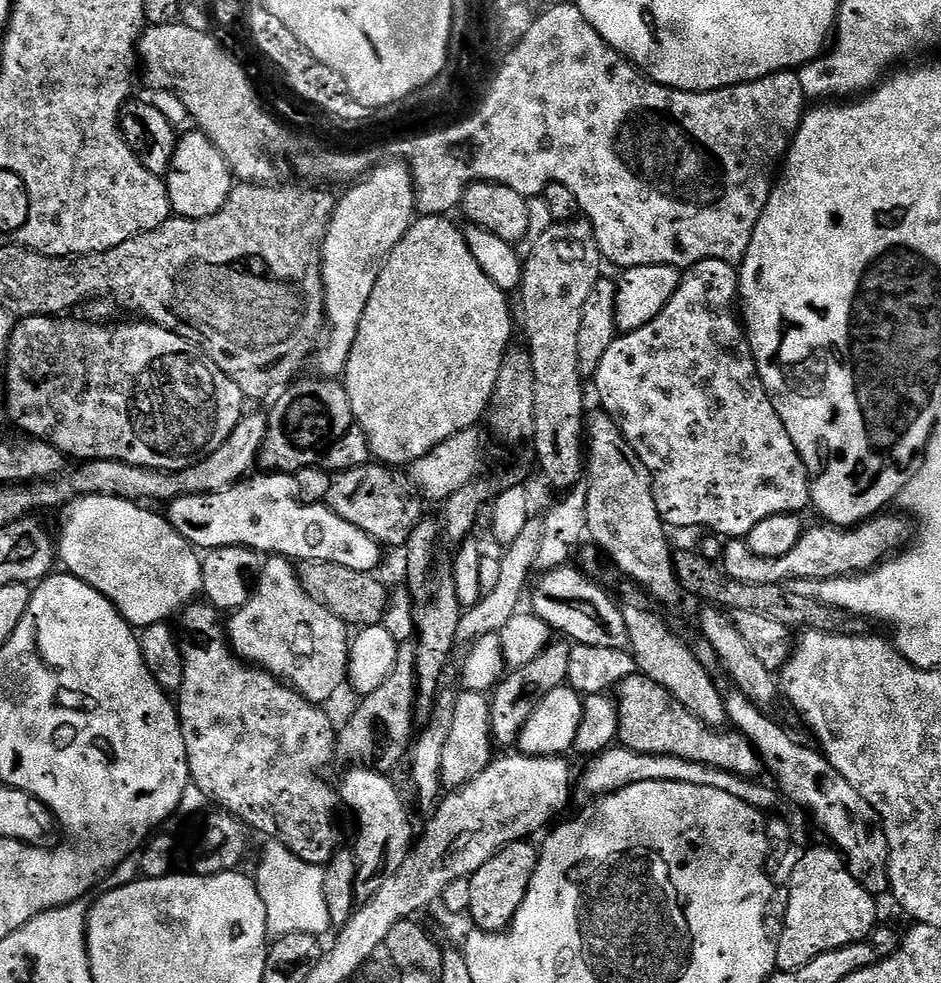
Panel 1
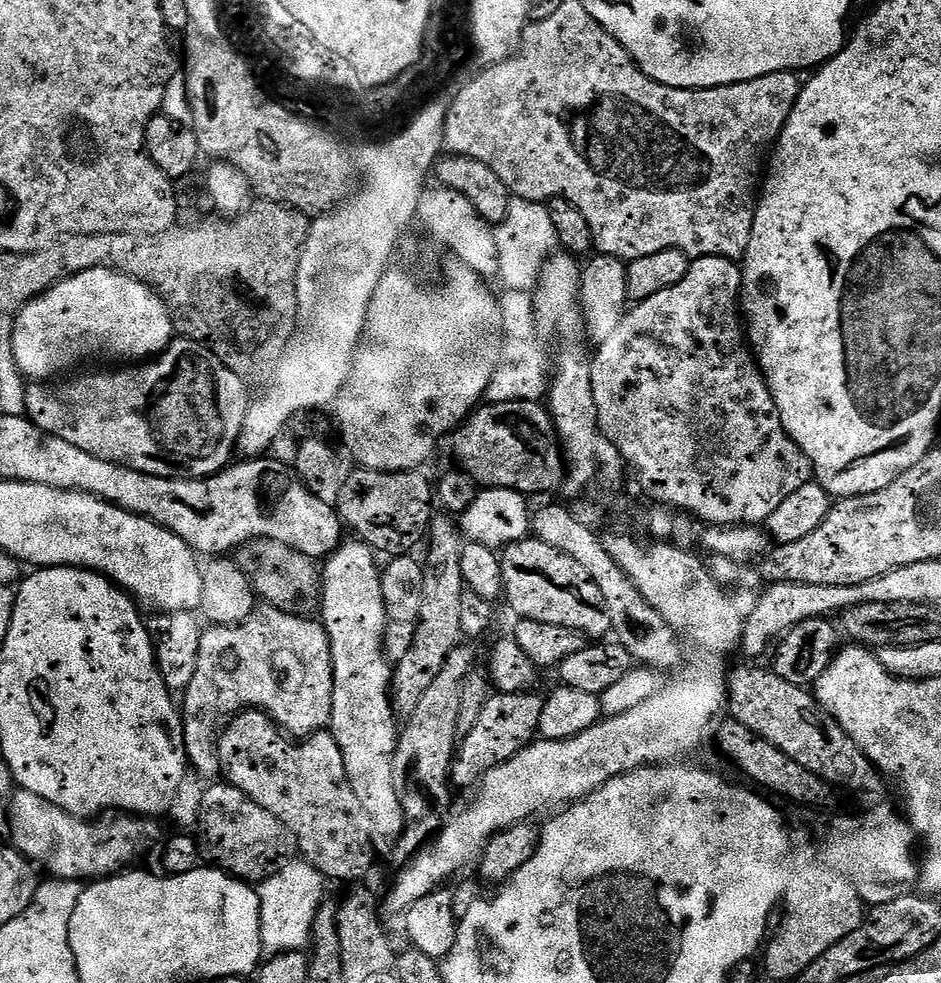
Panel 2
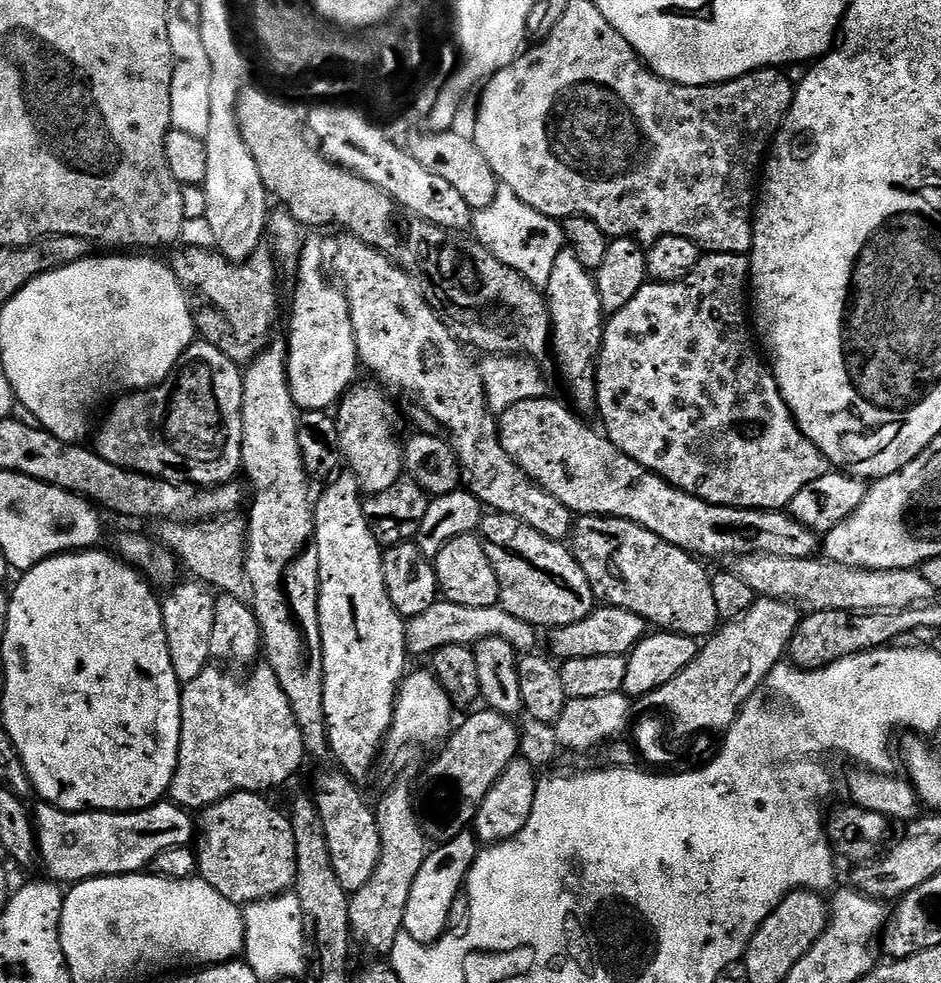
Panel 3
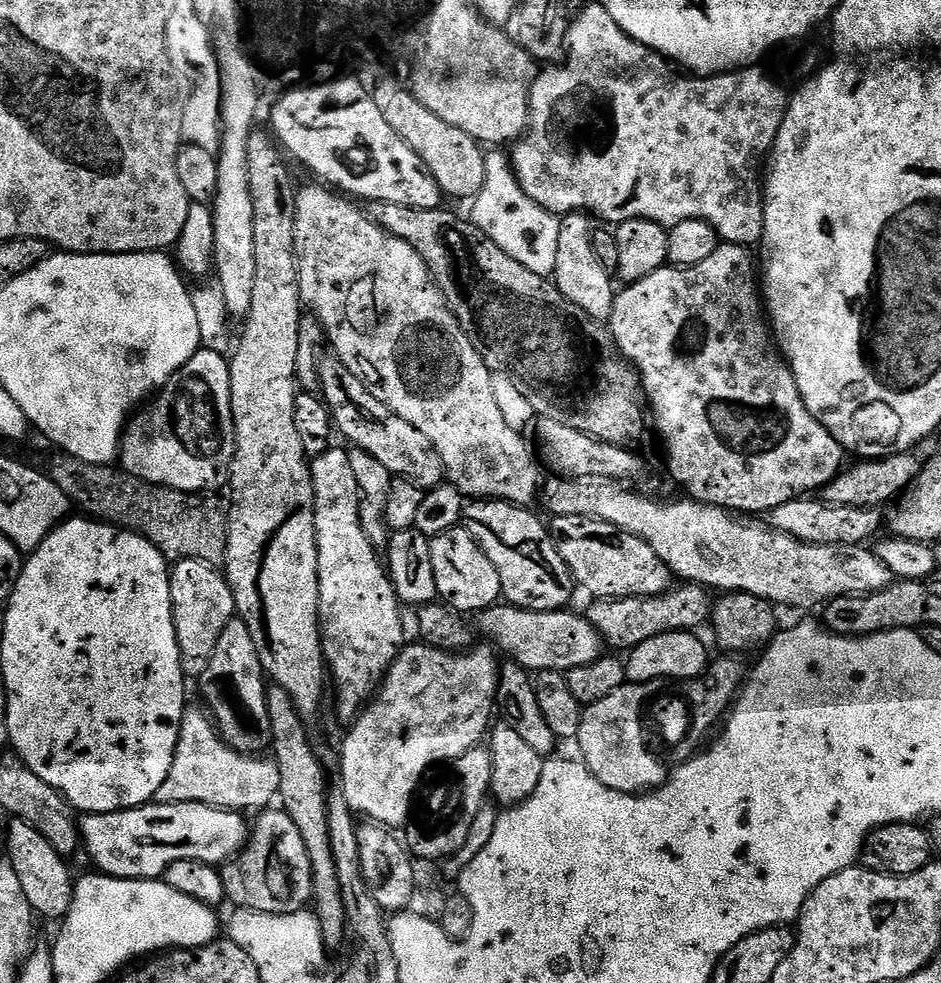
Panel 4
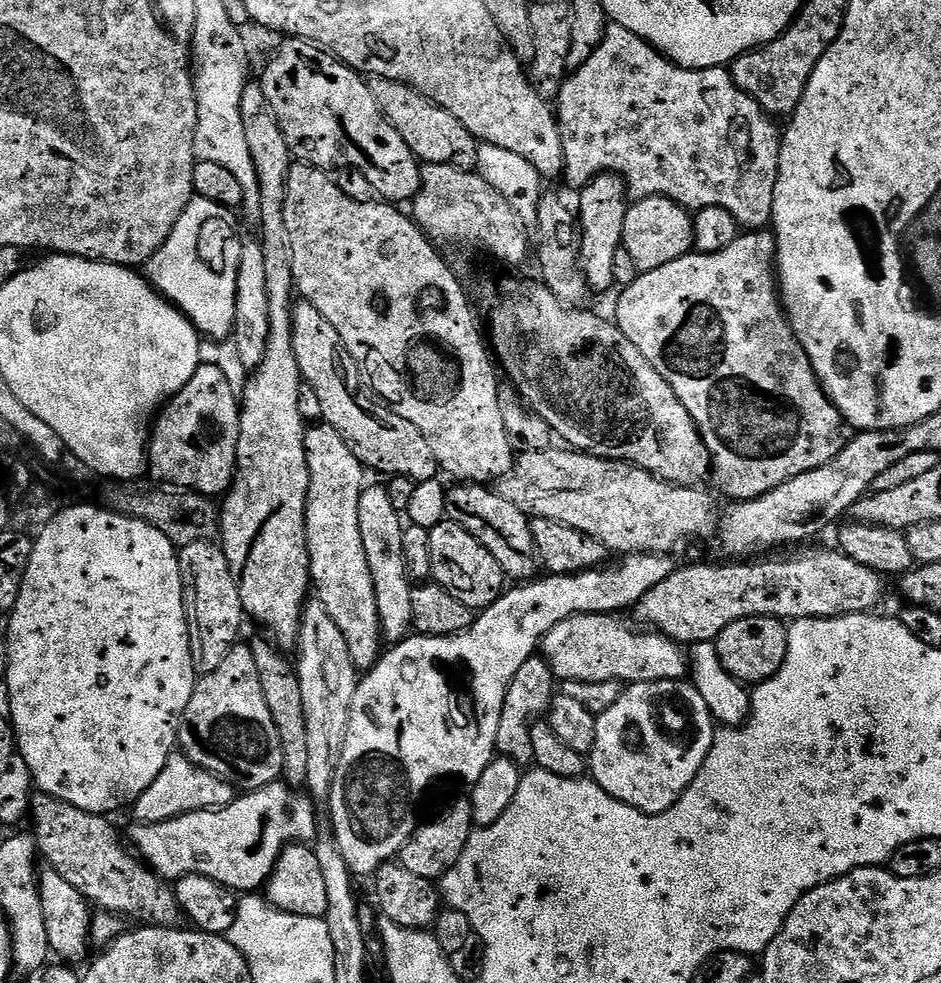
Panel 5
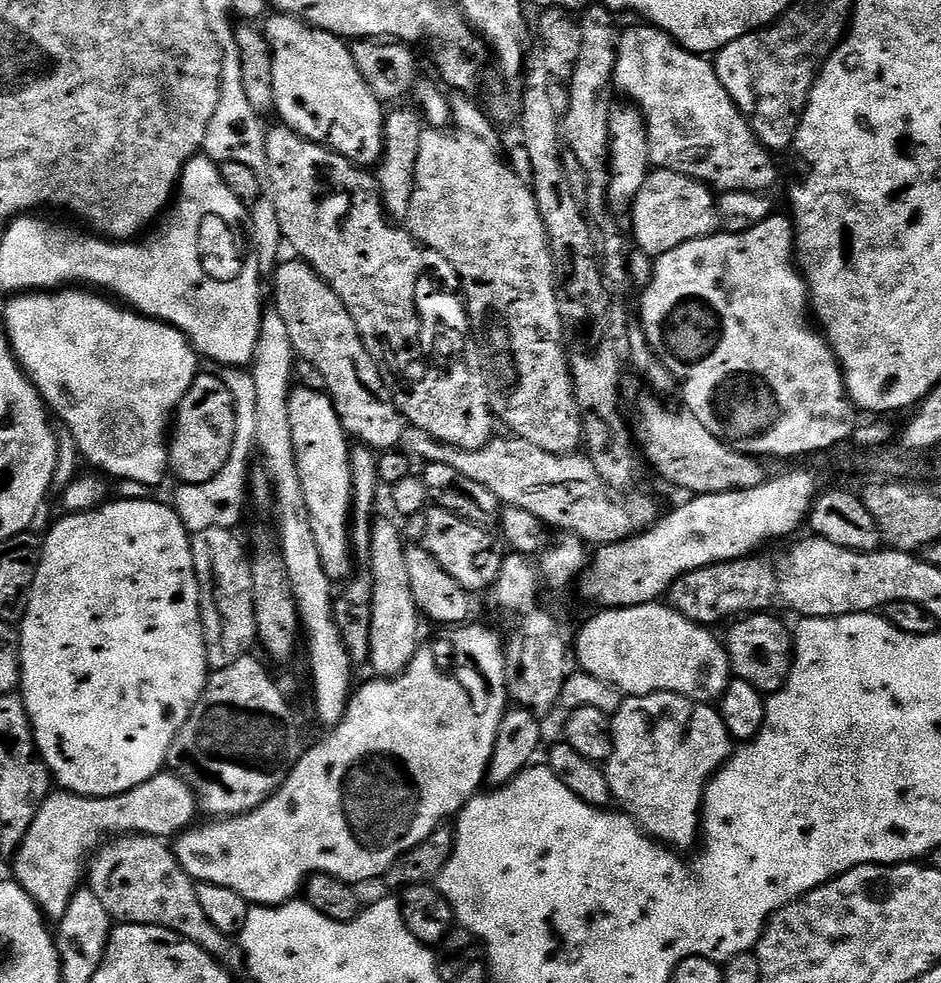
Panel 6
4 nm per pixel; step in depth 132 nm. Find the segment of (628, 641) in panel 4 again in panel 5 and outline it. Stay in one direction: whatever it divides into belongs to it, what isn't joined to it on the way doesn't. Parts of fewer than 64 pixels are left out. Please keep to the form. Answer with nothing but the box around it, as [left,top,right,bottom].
[634,548,885,646]

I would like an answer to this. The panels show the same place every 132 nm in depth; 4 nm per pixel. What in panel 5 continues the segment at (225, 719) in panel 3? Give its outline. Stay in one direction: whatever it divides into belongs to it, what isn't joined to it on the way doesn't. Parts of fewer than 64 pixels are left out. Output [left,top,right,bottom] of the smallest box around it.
[135,754,233,824]

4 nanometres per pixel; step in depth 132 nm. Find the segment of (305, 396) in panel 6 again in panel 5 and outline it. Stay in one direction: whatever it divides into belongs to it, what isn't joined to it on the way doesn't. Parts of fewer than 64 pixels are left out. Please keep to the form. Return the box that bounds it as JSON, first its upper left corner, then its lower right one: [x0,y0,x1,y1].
[304,422,382,670]

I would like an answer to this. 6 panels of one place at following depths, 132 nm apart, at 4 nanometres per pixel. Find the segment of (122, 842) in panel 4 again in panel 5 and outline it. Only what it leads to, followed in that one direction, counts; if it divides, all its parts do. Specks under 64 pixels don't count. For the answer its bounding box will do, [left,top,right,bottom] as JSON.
[131,782,318,893]

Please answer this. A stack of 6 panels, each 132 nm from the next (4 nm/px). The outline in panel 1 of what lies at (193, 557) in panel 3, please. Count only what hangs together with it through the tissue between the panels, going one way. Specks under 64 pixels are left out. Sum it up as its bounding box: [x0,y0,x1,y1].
[298,560,389,626]

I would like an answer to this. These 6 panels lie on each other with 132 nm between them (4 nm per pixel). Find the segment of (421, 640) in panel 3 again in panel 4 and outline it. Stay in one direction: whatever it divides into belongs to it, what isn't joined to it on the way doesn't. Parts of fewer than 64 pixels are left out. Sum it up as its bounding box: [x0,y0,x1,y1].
[479,606,602,674]

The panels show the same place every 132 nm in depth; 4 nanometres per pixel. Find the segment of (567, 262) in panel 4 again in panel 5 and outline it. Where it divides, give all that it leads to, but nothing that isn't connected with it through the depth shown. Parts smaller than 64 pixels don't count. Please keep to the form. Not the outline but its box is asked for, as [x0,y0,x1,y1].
[580,172,630,292]

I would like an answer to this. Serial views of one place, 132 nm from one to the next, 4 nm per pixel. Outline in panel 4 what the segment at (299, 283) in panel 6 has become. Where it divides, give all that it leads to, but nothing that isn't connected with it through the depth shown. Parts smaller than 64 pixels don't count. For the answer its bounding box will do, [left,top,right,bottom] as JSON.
[318,358,445,490]

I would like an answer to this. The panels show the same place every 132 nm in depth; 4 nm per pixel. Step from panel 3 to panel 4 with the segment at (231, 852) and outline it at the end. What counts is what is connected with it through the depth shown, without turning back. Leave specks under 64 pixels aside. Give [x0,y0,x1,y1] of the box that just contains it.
[220,806,312,914]

